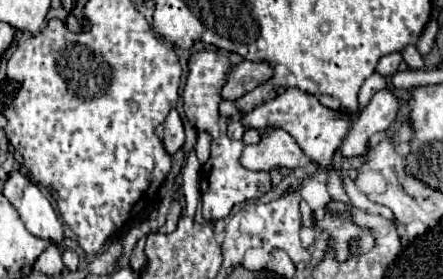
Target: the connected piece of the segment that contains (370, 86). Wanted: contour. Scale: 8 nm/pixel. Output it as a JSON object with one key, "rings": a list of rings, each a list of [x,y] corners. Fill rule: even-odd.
{"rings":[[[373,73],[363,85],[361,85],[361,91],[359,91],[359,107],[363,109],[367,103],[369,103],[369,99],[379,91],[379,89],[385,89],[387,87],[387,79],[383,77],[383,75],[379,75],[379,73]]]}

